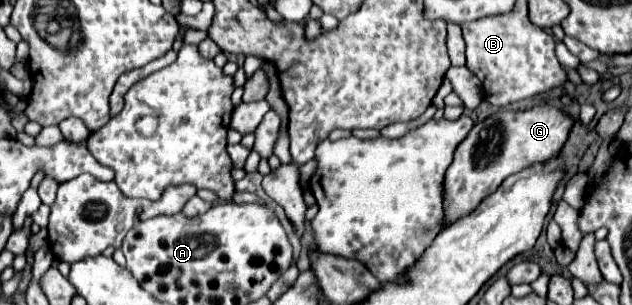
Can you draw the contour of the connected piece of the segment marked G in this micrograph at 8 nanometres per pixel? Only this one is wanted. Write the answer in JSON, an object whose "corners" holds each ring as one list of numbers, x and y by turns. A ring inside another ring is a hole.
{"corners":[[535,105,531,109,523,109,523,111,511,111,511,109,499,109,495,111,491,117,487,117,485,121,477,123,469,135,459,143,457,151,455,151,455,159,453,165,447,169,445,175,445,215,451,221,457,221,465,215,469,215,487,195,491,195,505,177,519,173,521,169,539,163,539,161,551,161,553,157,559,155,563,143,569,137,569,131,573,127,573,117,567,115,561,109,555,109,551,105]]}

